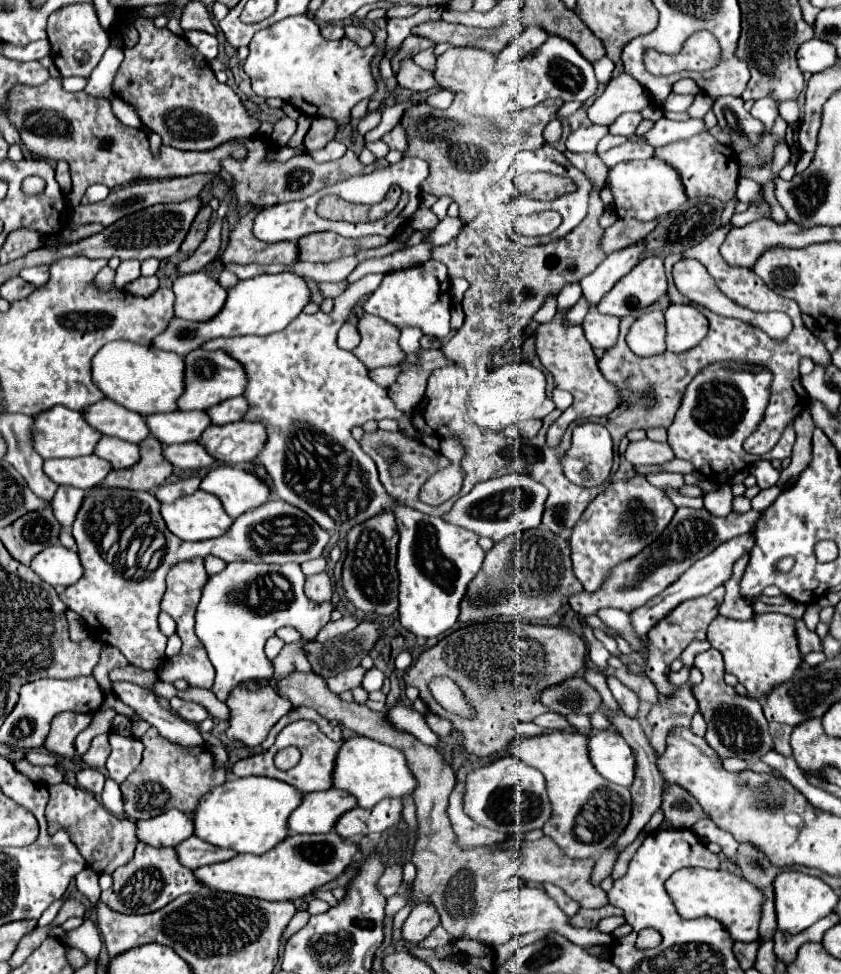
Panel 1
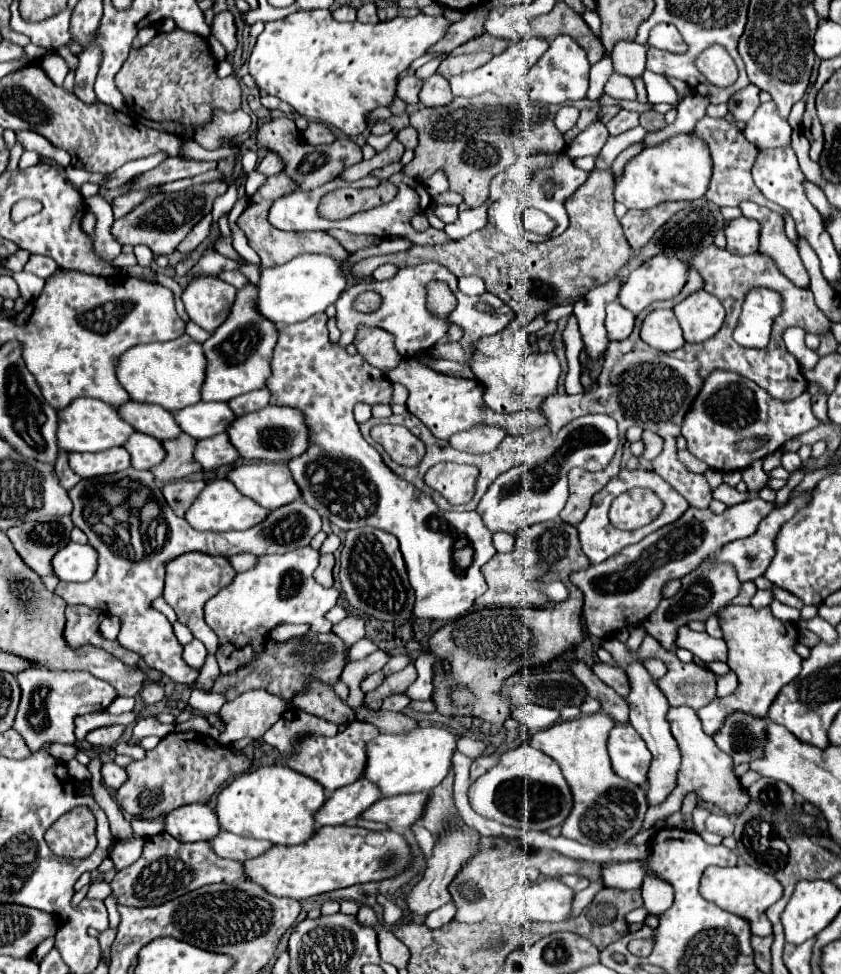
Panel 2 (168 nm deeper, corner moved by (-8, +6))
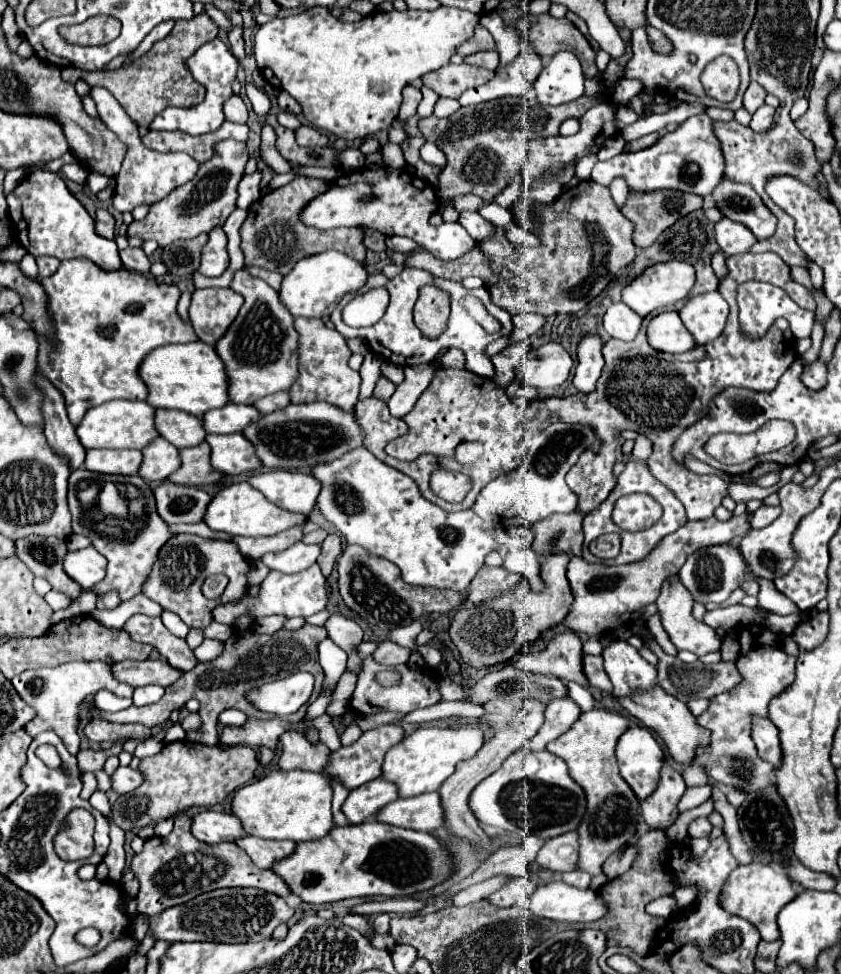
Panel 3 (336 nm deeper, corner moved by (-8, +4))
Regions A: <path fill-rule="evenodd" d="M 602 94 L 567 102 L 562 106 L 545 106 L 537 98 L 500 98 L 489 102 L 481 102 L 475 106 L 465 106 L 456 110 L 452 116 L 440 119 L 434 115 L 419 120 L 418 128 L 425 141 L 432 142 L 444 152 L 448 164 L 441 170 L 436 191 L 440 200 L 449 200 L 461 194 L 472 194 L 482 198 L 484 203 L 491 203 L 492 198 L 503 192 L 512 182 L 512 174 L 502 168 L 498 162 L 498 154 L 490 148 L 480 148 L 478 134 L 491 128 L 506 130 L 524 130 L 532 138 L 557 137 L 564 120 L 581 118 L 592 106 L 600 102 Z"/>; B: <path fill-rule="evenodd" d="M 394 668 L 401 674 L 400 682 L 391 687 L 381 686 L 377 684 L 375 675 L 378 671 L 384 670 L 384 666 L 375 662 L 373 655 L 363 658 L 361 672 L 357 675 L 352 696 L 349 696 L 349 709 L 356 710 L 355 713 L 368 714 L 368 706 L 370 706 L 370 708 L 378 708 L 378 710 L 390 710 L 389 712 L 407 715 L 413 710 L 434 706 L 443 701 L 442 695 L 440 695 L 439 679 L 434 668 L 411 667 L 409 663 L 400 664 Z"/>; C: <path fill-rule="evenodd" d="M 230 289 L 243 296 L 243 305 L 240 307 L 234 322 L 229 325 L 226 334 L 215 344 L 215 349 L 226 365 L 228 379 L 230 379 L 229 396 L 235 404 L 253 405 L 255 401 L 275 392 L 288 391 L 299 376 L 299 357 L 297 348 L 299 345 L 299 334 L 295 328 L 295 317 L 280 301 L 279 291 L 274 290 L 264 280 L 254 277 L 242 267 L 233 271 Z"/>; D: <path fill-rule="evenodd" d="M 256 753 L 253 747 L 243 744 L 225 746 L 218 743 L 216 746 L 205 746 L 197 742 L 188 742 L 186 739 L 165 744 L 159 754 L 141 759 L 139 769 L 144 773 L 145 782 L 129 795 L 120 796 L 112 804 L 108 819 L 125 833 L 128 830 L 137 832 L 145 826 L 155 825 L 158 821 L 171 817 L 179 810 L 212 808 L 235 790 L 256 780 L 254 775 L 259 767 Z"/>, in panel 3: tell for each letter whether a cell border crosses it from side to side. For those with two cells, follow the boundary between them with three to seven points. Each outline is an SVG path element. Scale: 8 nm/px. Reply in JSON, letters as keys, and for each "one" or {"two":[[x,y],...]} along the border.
{"A":"one","B":"one","C":"one","D":"one"}

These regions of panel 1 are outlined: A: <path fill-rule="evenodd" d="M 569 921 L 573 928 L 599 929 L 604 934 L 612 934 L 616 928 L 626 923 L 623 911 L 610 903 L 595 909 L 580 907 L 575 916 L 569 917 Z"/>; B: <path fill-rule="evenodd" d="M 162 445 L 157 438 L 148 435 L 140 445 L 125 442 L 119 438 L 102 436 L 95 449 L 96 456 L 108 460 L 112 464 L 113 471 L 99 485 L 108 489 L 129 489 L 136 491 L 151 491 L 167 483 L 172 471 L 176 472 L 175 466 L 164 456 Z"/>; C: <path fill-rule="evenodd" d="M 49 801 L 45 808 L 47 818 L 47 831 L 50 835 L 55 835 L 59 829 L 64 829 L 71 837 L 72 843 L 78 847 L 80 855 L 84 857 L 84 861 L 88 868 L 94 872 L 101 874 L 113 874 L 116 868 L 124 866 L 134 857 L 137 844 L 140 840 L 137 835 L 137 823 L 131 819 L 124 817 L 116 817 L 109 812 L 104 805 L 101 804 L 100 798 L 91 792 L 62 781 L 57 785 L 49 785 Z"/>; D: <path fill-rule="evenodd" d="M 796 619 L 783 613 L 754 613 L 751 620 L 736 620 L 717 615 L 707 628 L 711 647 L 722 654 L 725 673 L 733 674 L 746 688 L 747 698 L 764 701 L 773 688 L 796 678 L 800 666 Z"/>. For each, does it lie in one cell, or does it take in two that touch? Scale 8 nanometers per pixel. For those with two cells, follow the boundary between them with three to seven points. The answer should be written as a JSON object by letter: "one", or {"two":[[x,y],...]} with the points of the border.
{"A":{"two":[[622,917],[609,916],[603,918],[598,923],[598,928]]},"B":{"two":[[139,445],[139,459],[135,463],[127,468],[113,470]]},"C":"one","D":"one"}

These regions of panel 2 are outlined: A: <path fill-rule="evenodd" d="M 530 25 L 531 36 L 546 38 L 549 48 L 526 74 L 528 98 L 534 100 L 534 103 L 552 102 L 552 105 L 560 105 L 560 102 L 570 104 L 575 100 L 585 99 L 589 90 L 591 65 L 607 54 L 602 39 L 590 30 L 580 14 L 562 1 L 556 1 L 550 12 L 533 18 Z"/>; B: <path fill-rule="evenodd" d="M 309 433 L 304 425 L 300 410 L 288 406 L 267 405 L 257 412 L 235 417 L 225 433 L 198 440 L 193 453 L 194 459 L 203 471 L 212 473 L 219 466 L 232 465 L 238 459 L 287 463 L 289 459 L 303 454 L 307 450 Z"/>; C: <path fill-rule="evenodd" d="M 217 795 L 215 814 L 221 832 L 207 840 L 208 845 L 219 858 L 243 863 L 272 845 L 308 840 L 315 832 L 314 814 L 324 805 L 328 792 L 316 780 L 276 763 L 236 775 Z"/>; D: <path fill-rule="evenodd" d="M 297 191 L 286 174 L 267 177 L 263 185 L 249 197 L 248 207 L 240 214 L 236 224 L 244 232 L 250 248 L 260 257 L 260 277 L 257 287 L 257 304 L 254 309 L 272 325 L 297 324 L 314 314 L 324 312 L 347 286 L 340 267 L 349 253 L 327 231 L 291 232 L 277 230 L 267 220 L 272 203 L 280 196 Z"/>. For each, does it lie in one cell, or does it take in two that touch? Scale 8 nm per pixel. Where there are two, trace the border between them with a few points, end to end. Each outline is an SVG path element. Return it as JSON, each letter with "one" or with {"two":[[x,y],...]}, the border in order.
{"A":{"two":[[549,41],[560,33],[570,35],[583,48],[591,64]]},"B":{"two":[[225,432],[229,443],[241,456]]},"C":{"two":[[221,831],[225,830],[243,837],[266,840],[273,844]]},"D":{"two":[[339,263],[329,255],[304,253],[296,255],[279,265],[271,267],[260,266]]}}

